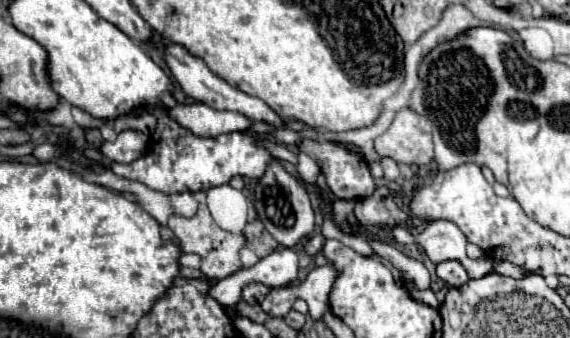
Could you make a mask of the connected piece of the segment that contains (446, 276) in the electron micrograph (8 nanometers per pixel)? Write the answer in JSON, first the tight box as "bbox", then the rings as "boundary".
{"bbox":[435,259,469,287],"boundary":[[[453,259],[441,261],[437,265],[437,271],[435,273],[437,273],[439,279],[443,279],[451,287],[459,287],[459,285],[463,285],[463,283],[469,281],[469,275],[467,275],[465,267],[459,261],[453,261]]]}

